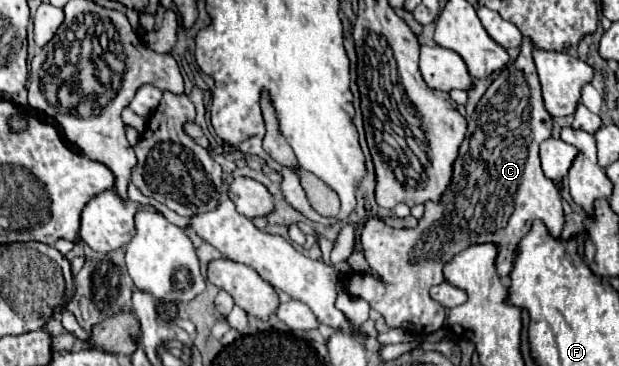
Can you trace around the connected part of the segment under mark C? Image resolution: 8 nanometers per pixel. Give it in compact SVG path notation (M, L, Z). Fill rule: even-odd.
M529 37L521 43L521 53L517 61L503 67L499 77L489 85L485 95L475 107L475 115L469 119L469 127L465 133L465 139L459 147L459 155L453 165L451 185L445 189L443 197L435 201L425 203L425 213L419 219L417 227L389 227L381 219L371 217L361 231L361 247L363 255L371 267L373 273L349 273L341 281L347 287L347 291L353 297L365 299L371 309L379 311L389 327L401 327L407 333L425 337L445 323L445 307L439 305L429 297L429 289L433 285L443 283L443 265L455 257L455 253L461 253L467 249L467 245L481 245L481 243L493 243L499 245L499 253L495 259L497 273L501 279L507 279L511 271L513 261L513 249L521 241L521 237L531 229L531 223L535 219L541 219L553 237L561 235L563 229L563 207L561 207L561 195L551 179L547 179L541 171L539 163L539 145L547 137L551 137L553 131L553 119L543 107L541 97L541 85L537 77L537 69L533 63L533 41Z

